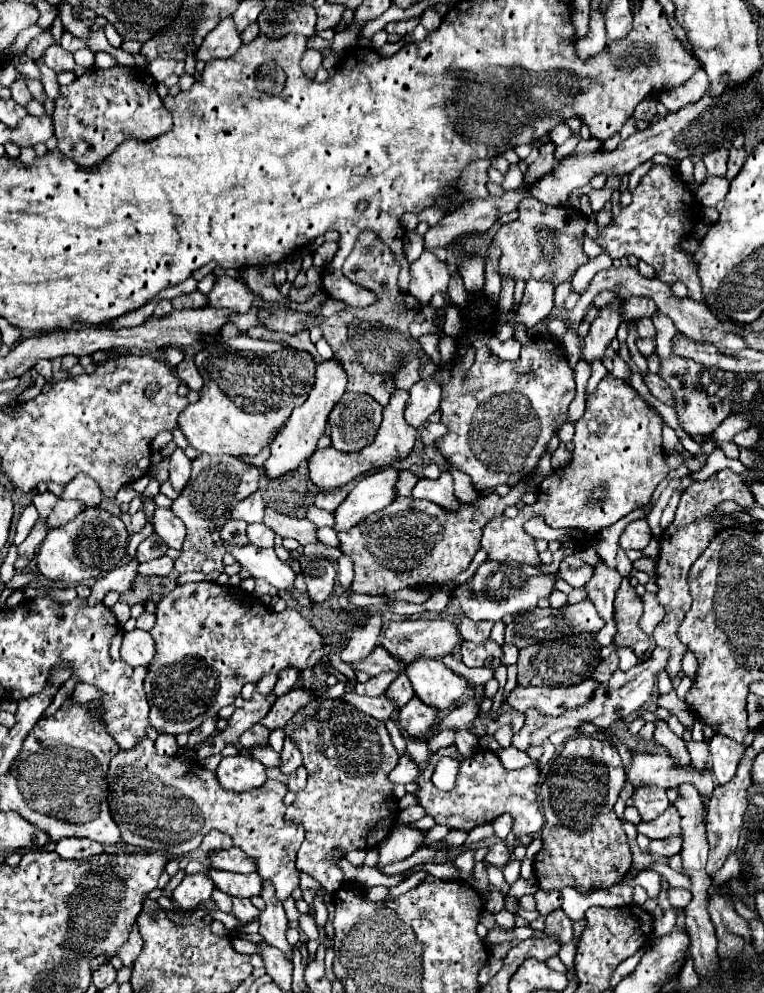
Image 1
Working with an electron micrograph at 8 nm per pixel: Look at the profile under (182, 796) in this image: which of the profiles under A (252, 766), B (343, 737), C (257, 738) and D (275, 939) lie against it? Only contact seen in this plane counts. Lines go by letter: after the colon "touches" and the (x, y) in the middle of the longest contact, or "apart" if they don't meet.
A: touches (235, 790)
B: touches (302, 841)
C: apart
D: touches (273, 888)

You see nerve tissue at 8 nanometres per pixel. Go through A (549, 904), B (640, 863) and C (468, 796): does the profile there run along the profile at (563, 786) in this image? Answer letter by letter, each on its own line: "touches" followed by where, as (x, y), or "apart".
A: touches (549, 889)
B: touches (631, 861)
C: touches (541, 812)

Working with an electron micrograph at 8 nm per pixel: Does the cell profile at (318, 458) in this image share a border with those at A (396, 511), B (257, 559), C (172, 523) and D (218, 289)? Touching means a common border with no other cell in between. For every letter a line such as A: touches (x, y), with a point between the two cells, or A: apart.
A: apart
B: apart
C: apart
D: apart

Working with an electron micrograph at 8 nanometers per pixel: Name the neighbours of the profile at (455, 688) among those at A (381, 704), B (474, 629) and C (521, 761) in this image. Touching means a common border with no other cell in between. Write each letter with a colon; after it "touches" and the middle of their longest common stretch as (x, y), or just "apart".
A: apart
B: apart
C: apart

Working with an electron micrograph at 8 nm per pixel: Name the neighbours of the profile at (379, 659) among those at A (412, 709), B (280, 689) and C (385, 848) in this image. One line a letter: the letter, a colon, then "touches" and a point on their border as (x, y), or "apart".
A: apart
B: apart
C: apart

